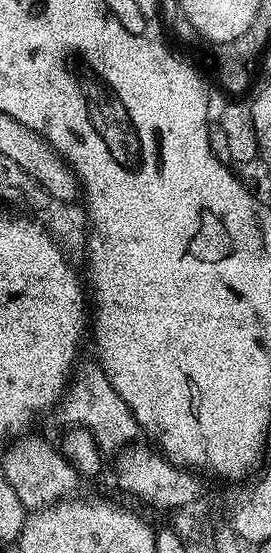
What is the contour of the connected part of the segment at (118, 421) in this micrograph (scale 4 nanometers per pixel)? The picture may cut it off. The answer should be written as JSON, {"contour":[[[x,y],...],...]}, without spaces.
{"contour":[[[93,363],[93,366],[89,368],[80,369],[78,368],[72,374],[65,390],[65,396],[59,402],[61,417],[65,421],[78,421],[76,424],[94,437],[102,454],[117,455],[122,449],[138,440],[137,419],[131,411],[131,407],[117,394],[115,387],[111,387],[111,383],[106,379],[100,364]]]}

